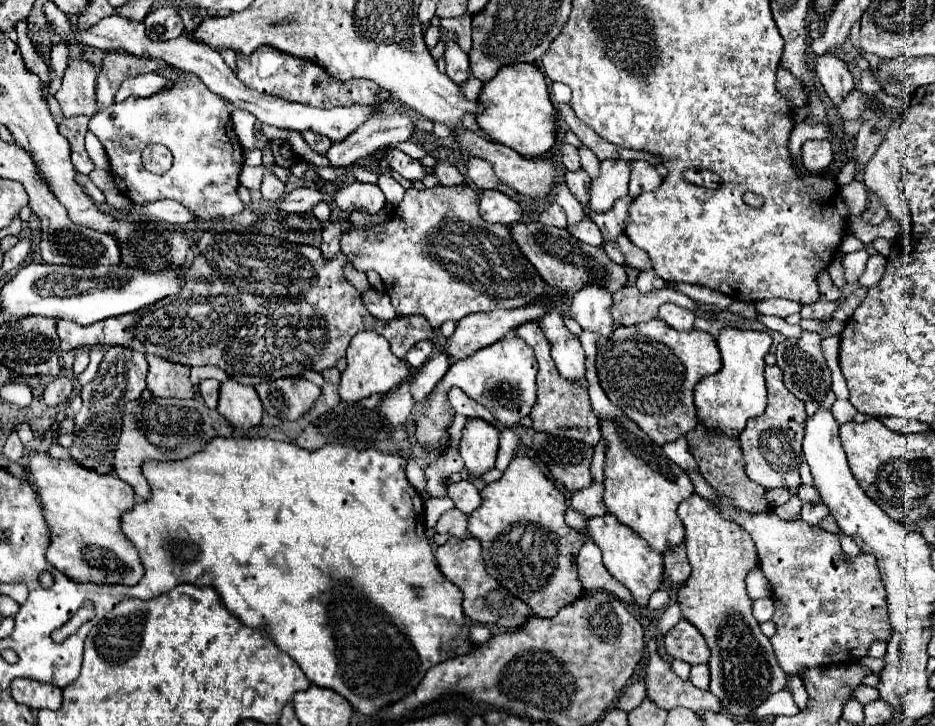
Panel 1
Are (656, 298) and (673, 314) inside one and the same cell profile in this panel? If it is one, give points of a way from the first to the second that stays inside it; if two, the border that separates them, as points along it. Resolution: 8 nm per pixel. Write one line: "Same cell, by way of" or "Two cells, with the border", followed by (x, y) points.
Two cells, with the border (658, 318), (660, 306), (668, 302), (677, 304), (679, 305), (679, 307), (684, 307), (697, 313)

